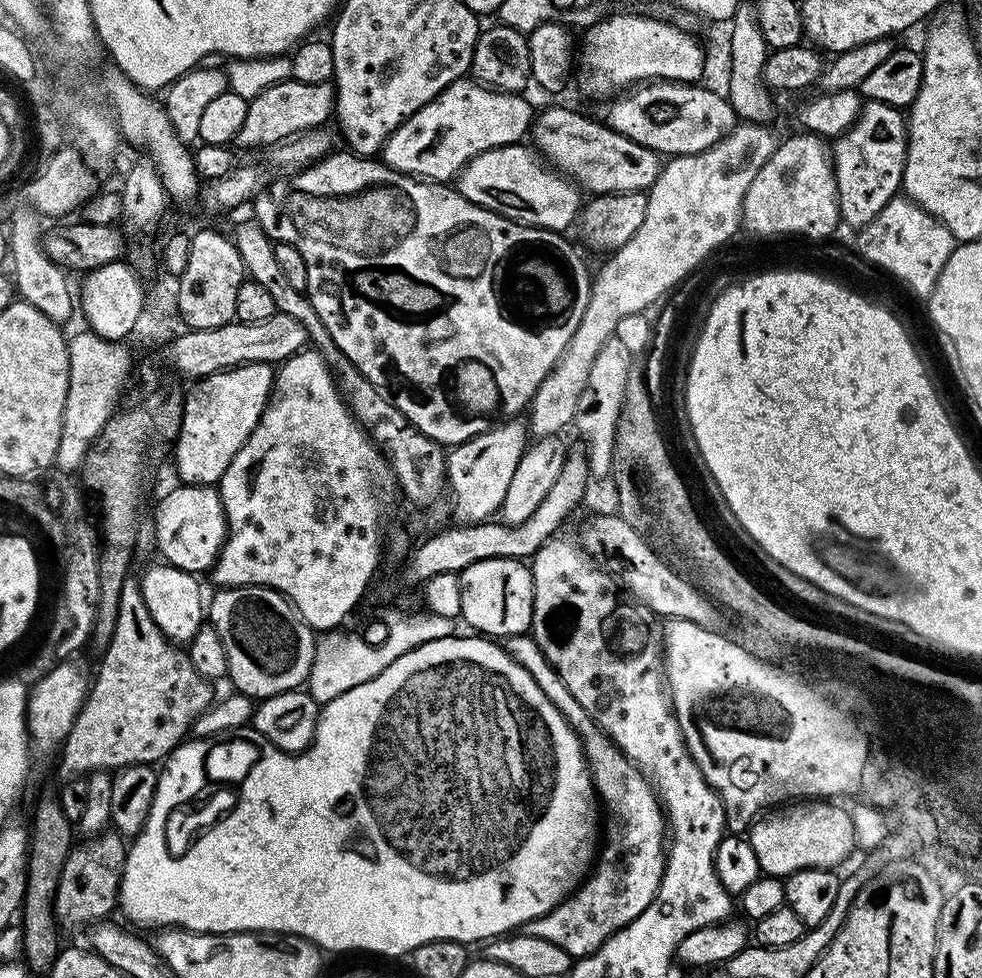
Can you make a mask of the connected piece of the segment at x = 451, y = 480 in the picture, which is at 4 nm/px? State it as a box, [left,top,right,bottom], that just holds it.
[446,418,530,524]

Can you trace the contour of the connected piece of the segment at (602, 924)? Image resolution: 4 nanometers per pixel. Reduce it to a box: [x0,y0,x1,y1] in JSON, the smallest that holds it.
[506,635,666,958]

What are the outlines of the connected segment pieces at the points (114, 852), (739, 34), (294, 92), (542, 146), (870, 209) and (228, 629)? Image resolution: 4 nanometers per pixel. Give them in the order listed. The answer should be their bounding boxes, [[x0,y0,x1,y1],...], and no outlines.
[[53,830,129,929],[727,3,773,125],[235,79,335,150],[530,108,662,196],[830,100,908,230],[206,588,317,701]]

